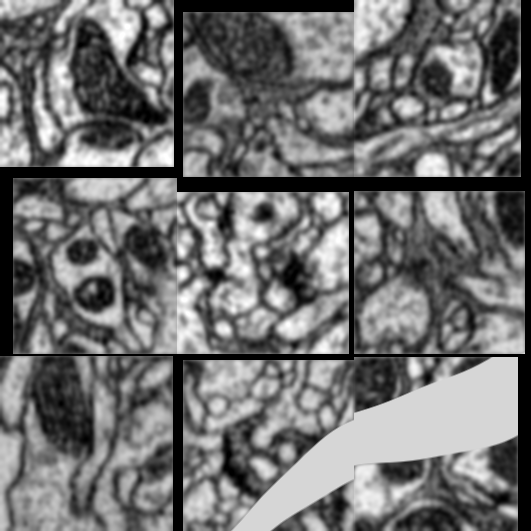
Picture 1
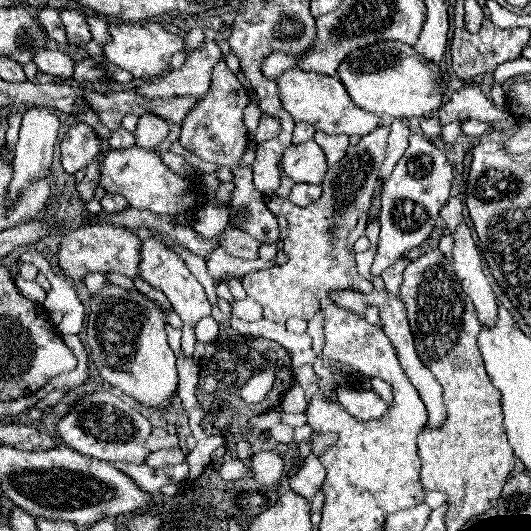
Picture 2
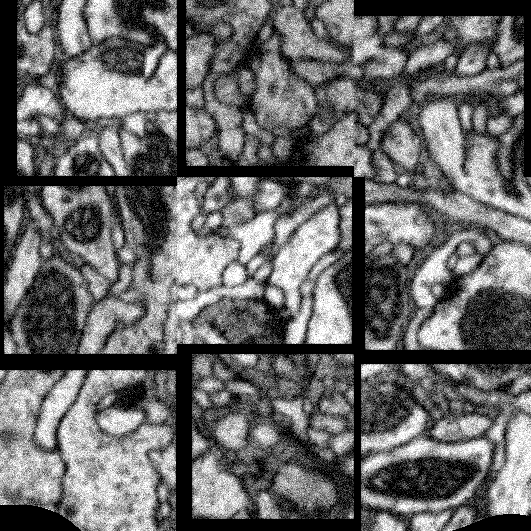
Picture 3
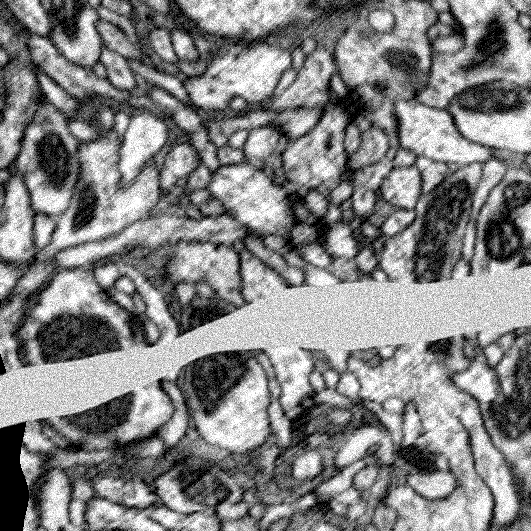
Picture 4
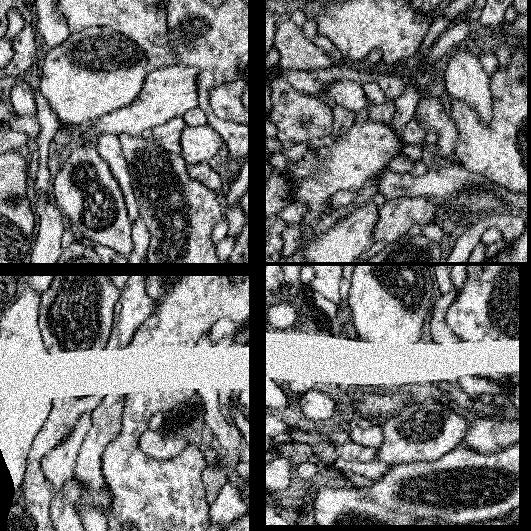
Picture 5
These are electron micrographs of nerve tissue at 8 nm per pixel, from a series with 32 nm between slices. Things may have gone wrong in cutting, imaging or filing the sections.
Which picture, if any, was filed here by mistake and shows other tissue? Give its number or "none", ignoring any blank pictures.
none

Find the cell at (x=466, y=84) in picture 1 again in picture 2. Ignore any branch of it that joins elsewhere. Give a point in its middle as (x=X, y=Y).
(x=10, y=31)

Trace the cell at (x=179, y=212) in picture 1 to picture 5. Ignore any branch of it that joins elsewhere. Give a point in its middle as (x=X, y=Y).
(x=196, y=117)

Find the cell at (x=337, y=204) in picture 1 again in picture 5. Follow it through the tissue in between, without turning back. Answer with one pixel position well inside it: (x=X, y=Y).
(x=350, y=94)

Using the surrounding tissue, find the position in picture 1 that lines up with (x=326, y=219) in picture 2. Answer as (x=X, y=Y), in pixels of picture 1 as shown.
(x=176, y=287)

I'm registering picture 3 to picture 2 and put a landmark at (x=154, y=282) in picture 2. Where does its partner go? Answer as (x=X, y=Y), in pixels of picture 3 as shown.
(x=328, y=249)

